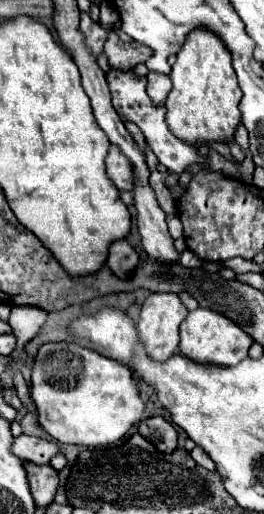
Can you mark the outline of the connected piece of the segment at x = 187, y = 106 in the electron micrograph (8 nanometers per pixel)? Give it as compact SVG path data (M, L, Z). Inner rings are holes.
M194 28L186 36L186 42L178 52L178 60L172 66L170 80L172 80L172 92L168 94L168 100L166 100L166 110L168 110L166 124L174 132L174 136L178 136L188 144L196 144L198 140L226 140L234 136L234 130L240 124L238 102L242 98L242 92L236 82L232 54L216 32L206 28Z

